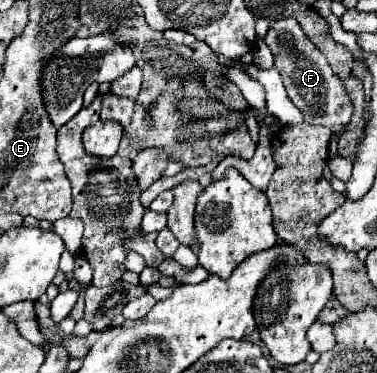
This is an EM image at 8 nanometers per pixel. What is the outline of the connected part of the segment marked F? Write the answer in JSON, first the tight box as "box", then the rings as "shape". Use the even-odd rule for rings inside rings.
{"box":[265,18,353,130],"shape":[[[281,18],[271,24],[265,44],[275,56],[275,70],[281,74],[291,102],[305,114],[305,122],[327,126],[337,130],[347,124],[353,114],[353,102],[345,92],[345,86],[337,74],[333,74],[327,58],[315,48],[315,44],[305,36],[295,18]]]}

